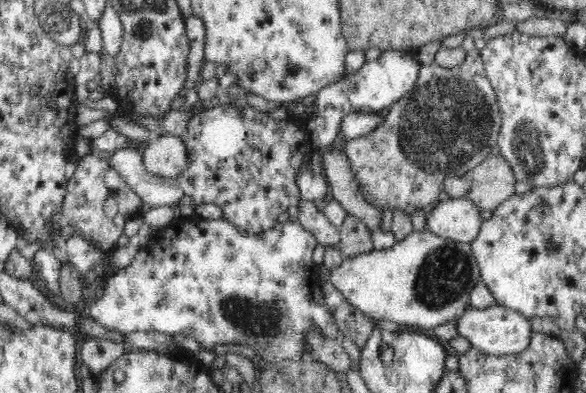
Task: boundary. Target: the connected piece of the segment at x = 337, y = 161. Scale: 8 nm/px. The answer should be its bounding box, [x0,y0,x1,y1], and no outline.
[322,143,382,229]

